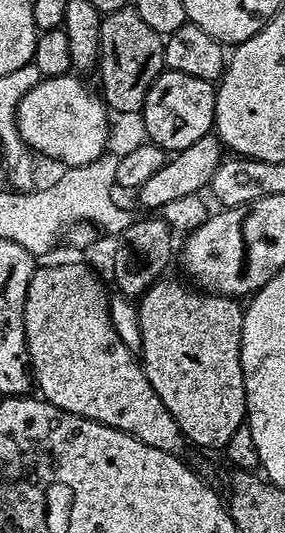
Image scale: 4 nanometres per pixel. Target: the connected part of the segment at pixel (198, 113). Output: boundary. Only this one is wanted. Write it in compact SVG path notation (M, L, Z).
M175 69L159 73L144 99L141 115L149 140L171 154L184 147L192 147L196 139L211 136L216 115L216 85L213 81L196 79Z

